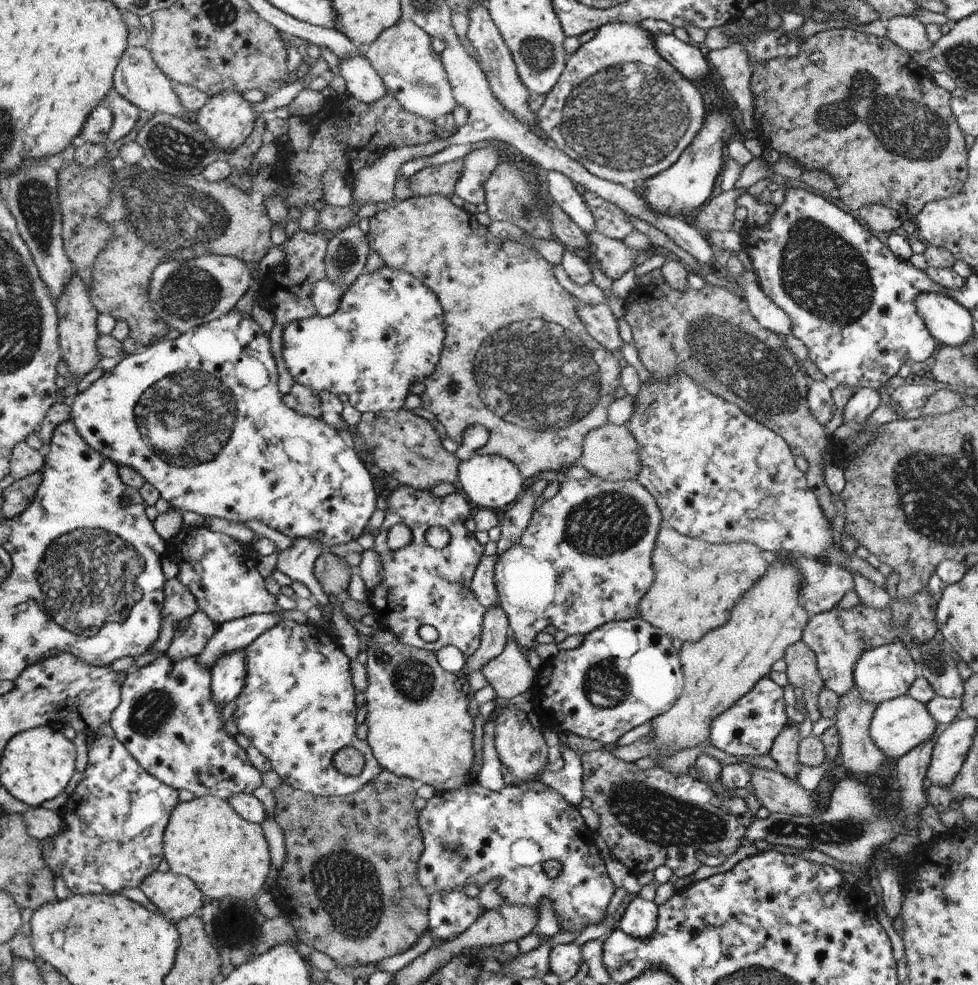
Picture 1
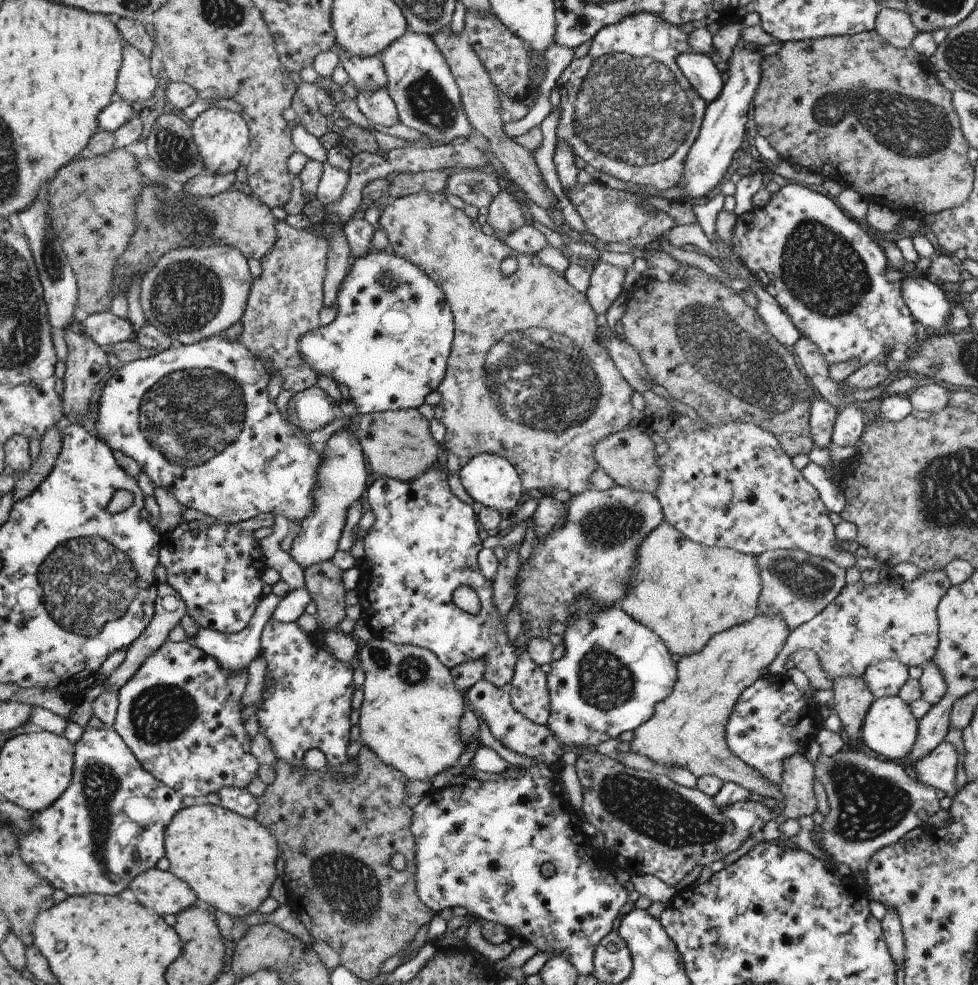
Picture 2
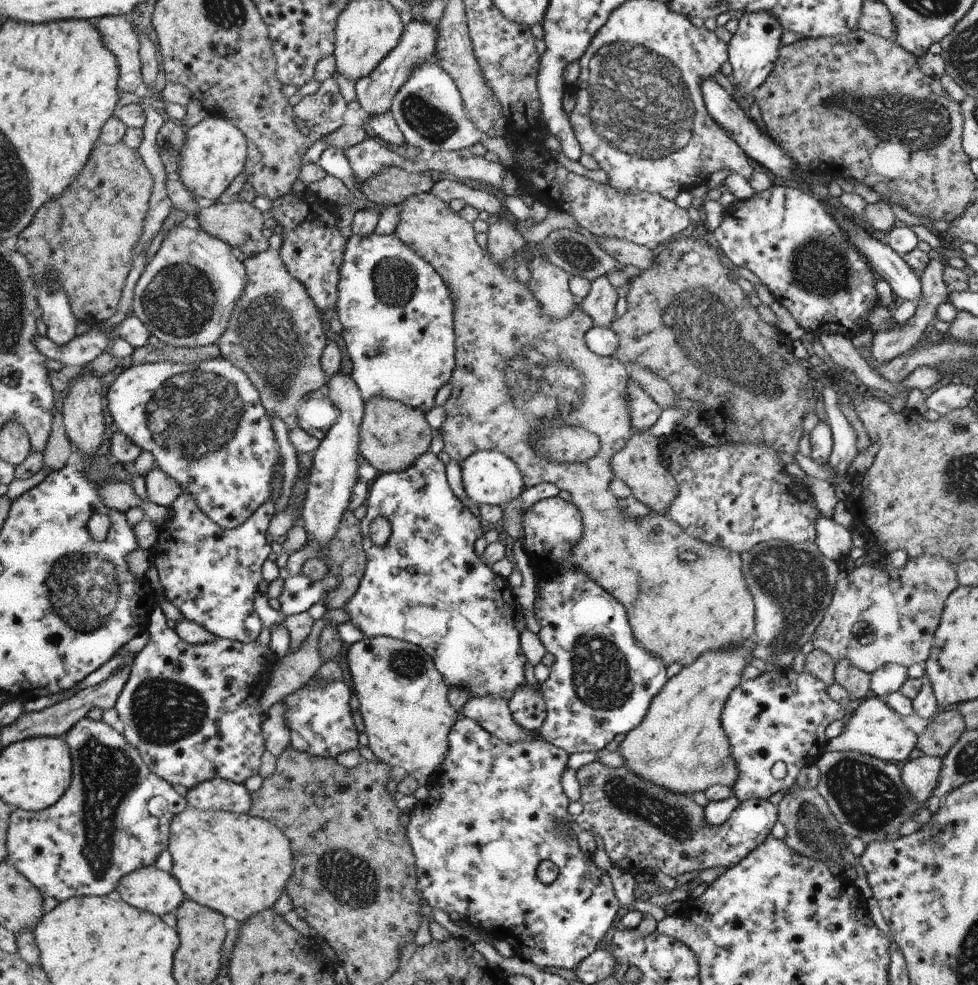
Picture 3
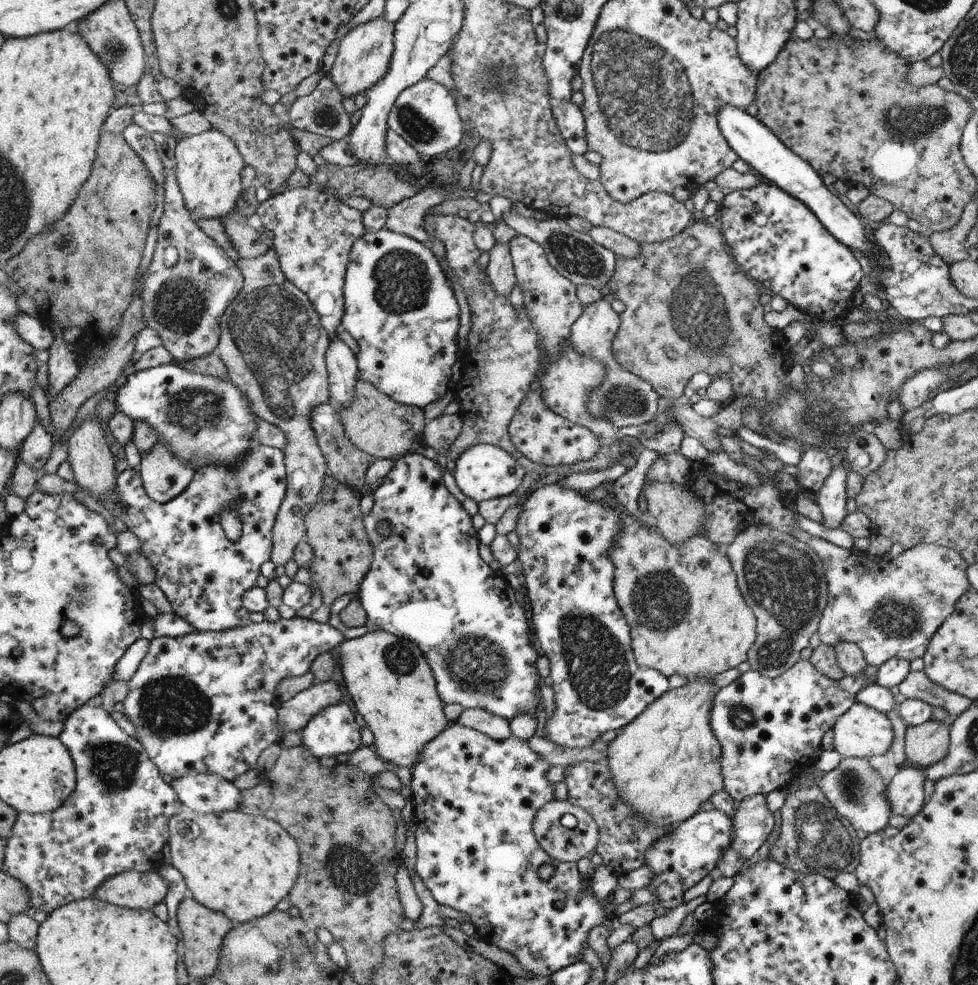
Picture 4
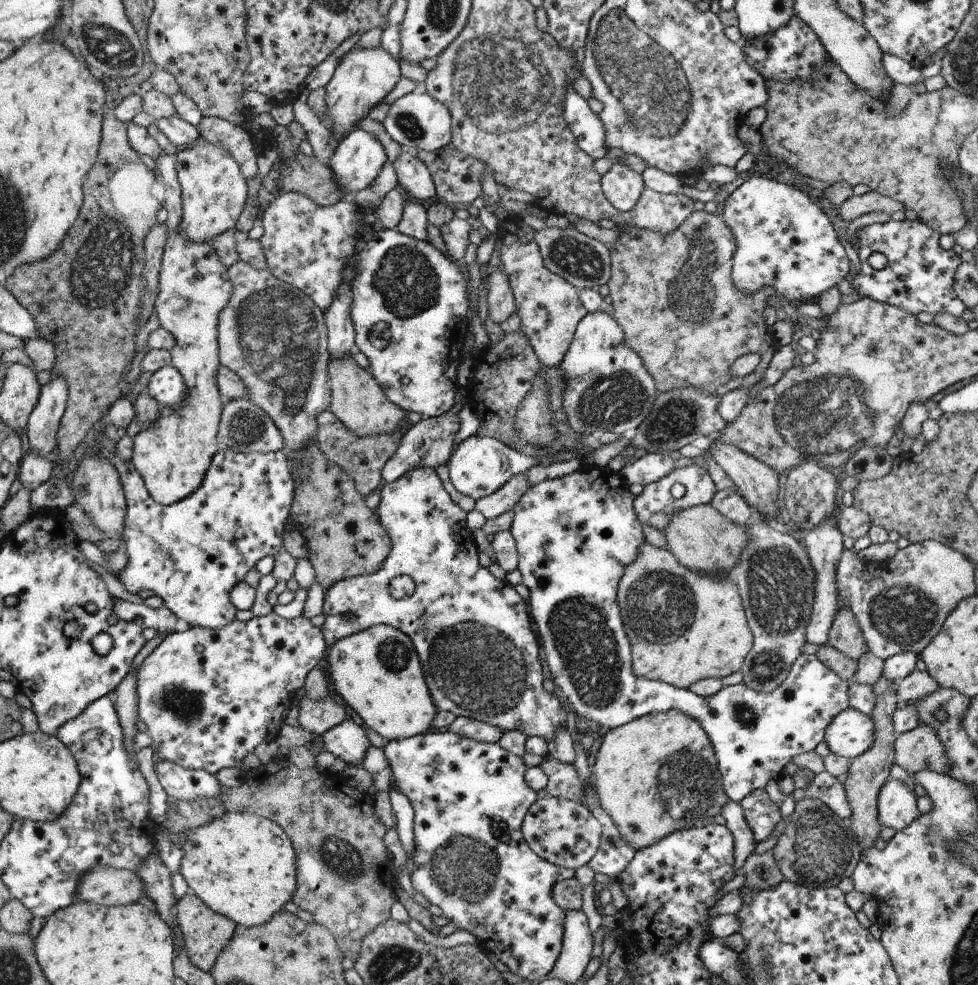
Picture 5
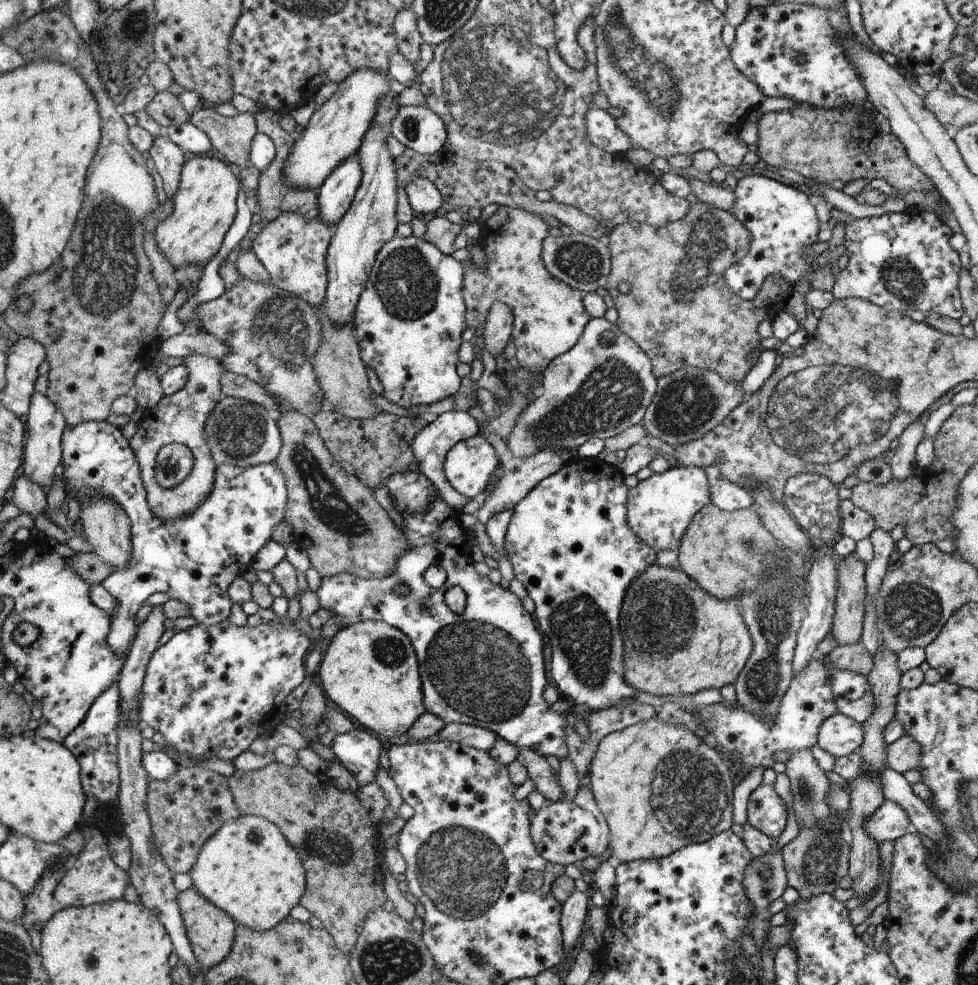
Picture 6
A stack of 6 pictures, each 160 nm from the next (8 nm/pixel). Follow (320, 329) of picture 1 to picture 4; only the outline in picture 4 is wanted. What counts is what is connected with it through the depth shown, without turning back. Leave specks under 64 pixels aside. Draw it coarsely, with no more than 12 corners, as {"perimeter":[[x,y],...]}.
{"perimeter":[[368,231],[341,330],[359,376],[423,409],[452,382],[460,308],[427,246]]}

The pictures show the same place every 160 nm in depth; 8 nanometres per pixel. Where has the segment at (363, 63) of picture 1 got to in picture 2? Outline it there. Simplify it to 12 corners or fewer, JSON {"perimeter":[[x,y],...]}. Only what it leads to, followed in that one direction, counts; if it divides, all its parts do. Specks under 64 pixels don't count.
{"perimeter":[[386,88],[360,91],[357,105],[372,124],[390,128],[399,122]]}

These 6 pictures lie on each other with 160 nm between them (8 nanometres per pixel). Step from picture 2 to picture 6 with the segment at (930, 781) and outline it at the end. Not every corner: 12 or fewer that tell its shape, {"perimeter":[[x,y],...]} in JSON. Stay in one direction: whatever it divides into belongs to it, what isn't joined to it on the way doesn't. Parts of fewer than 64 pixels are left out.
{"perimeter":[[891,800],[871,814],[864,830],[879,846],[895,842],[910,824]]}

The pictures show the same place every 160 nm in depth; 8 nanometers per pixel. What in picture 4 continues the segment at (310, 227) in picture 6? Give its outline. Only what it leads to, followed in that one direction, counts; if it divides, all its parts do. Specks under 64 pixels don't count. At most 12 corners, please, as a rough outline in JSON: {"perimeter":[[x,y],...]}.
{"perimeter":[[309,186],[257,213],[331,340],[363,212]]}

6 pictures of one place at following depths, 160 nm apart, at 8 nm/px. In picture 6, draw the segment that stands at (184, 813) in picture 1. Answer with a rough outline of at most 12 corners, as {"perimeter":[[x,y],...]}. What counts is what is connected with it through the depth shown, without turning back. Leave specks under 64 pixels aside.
{"perimeter":[[244,815],[205,844],[193,887],[270,930],[307,890],[298,850]]}

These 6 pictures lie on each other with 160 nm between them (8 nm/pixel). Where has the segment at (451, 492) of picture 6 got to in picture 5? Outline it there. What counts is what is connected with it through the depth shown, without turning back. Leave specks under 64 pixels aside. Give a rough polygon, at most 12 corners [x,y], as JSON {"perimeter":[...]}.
{"perimeter":[[444,413],[412,424],[382,484],[447,464],[460,430]]}

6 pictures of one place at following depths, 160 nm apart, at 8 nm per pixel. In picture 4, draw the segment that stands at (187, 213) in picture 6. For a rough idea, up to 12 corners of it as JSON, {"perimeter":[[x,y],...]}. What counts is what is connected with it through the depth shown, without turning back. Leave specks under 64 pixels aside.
{"perimeter":[[226,134],[179,136],[174,173],[192,220],[220,219],[242,194]]}

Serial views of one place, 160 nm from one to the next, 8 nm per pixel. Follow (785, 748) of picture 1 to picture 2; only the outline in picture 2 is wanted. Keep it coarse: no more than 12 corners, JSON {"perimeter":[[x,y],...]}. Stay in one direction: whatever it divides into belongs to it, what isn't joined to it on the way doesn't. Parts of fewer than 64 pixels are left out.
{"perimeter":[[803,752],[784,761],[782,813],[816,812],[815,765]]}

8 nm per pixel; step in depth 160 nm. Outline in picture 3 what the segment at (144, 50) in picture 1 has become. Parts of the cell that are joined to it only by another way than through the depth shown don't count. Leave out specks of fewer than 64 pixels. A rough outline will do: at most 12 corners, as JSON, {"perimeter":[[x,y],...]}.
{"perimeter":[[126,15],[96,22],[119,63],[122,91],[143,90],[138,28]]}

